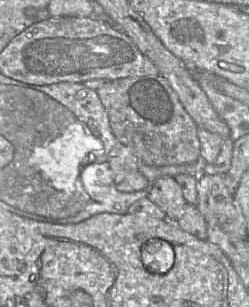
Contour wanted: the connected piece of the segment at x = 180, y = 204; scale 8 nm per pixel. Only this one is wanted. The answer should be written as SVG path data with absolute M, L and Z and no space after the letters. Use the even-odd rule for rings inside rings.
M168 175L161 176L154 182L148 199L156 204L173 222L182 216L187 204L179 184L174 177Z

